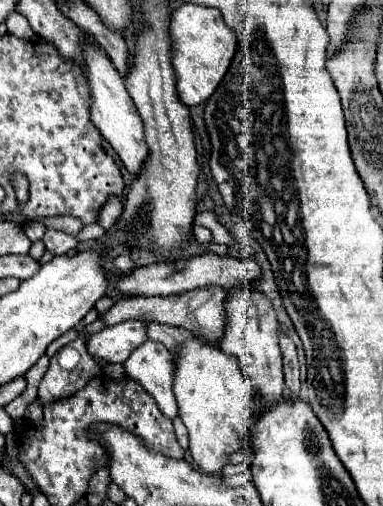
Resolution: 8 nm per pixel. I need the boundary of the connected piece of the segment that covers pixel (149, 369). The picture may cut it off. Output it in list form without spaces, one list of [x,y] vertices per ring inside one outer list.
[[[145,341],[129,355],[123,367],[125,373],[139,381],[141,387],[157,401],[157,407],[165,417],[177,417],[177,401],[173,395],[175,355],[169,349],[161,343]]]

